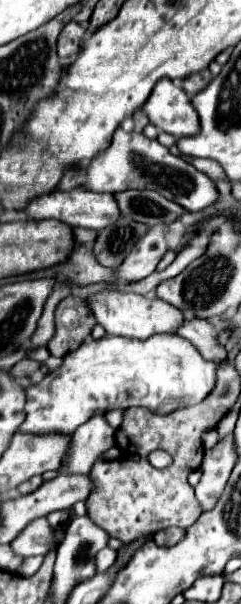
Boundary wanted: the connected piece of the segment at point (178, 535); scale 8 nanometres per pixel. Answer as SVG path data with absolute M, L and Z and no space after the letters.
M170 527L170 529L162 529L154 535L154 541L158 545L176 545L184 535L184 529L178 529L178 527Z

